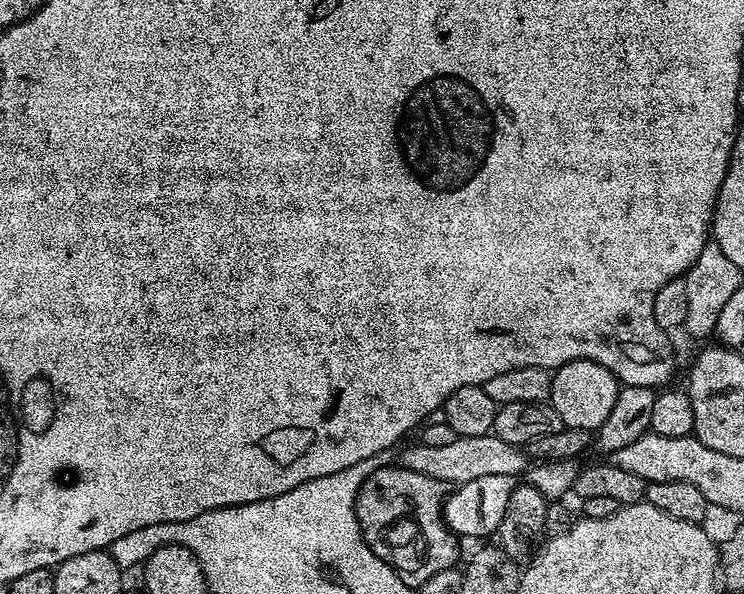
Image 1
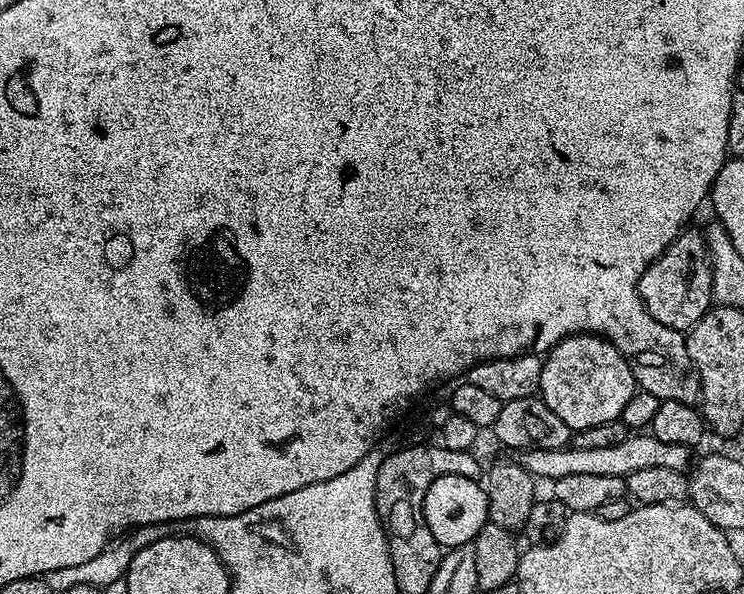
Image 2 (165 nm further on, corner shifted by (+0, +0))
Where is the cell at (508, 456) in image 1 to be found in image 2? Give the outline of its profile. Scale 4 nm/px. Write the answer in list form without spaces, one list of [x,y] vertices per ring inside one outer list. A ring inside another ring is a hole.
[[[629,434],[625,440],[615,446],[594,450],[582,450],[575,446],[558,450],[526,450],[516,452],[514,460],[515,463],[521,464],[532,477],[551,482],[558,478],[567,478],[570,474],[607,474],[626,478],[634,474],[634,470],[646,470],[649,466],[662,466],[666,470],[684,472],[689,467],[688,456],[690,456],[690,449],[686,446],[658,442],[658,438],[650,434]]]

